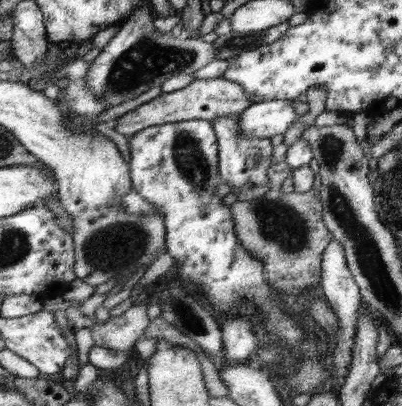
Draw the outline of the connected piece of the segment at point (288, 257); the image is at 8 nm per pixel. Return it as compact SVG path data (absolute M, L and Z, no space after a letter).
M284 162L271 164L267 168L269 190L253 204L236 201L231 204L233 230L239 244L243 245L264 266L265 276L271 286L279 288L287 295L301 295L301 290L320 282L322 254L334 239L327 230L322 216L322 204L311 193L285 194L281 187L292 174L292 169Z

